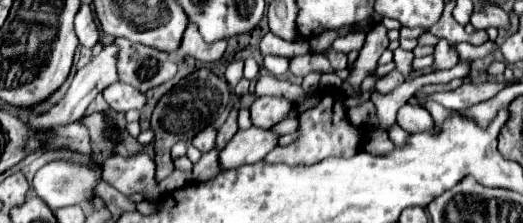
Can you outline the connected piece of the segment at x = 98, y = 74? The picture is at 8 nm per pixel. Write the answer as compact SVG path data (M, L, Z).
M106 45L86 67L78 69L76 75L74 75L74 79L72 79L72 85L70 85L70 89L68 89L68 93L66 93L66 97L64 97L62 101L58 101L58 103L56 103L50 111L46 111L46 113L40 113L40 115L36 115L36 117L28 117L32 129L34 129L34 131L38 131L38 129L50 129L50 127L56 127L56 125L60 125L60 123L72 123L72 121L80 119L80 117L86 113L88 103L92 103L92 99L94 99L98 93L102 93L104 87L108 87L108 85L112 85L112 83L118 81L118 75L116 75L116 51L118 51L118 49L116 49L114 45Z

